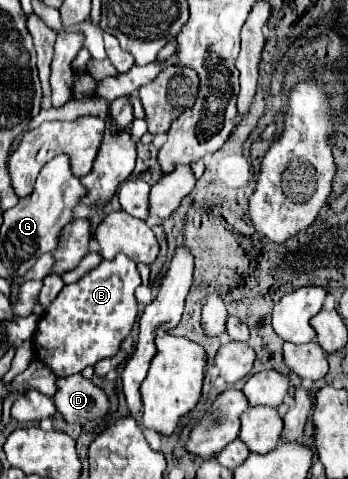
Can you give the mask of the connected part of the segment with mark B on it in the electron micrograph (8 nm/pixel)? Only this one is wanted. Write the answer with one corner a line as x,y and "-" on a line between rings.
116,254
114,260
104,260
90,272
86,272
78,282
68,284
54,298
54,302
44,310
38,320
38,330
32,338
34,354
42,360
56,376
70,376
82,372
86,366
94,366
98,360
110,358
120,350
122,340
130,334
134,320
138,316
138,306
134,300
134,290
140,286
140,274
136,262
124,254

